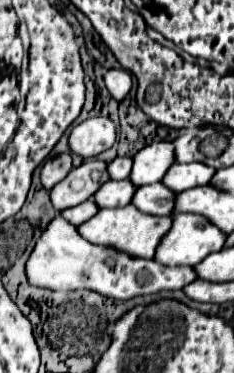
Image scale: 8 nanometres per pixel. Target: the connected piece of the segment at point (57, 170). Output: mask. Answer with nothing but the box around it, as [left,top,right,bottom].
[41,154,71,190]

